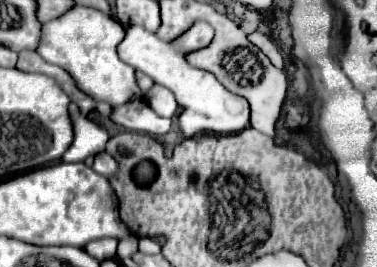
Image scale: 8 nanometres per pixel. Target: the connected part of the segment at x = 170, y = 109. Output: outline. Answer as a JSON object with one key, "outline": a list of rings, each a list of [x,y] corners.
{"outline":[[[158,83],[152,85],[152,89],[146,93],[146,101],[148,105],[160,115],[160,117],[174,117],[174,113],[178,111],[178,103],[174,99],[174,93]]]}

